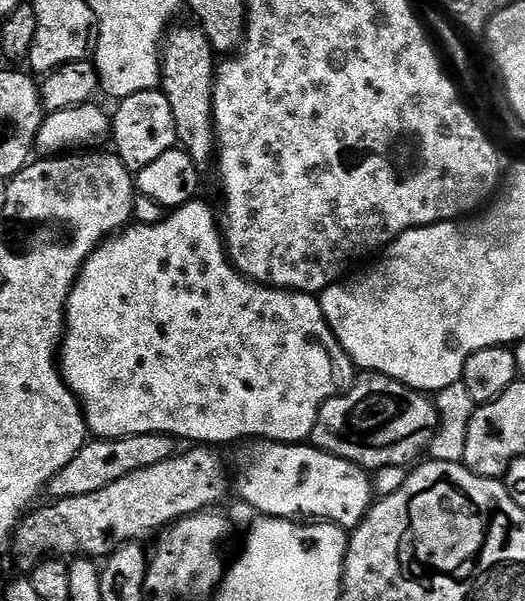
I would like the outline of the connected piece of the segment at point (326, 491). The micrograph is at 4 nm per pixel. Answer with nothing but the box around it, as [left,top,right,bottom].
[234,442,374,530]

